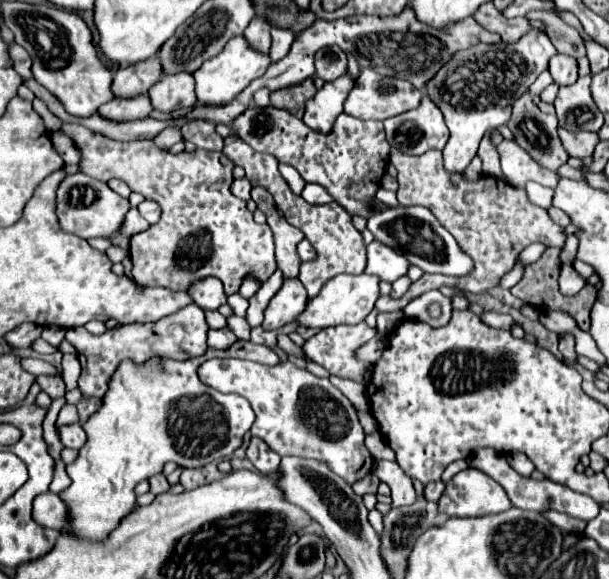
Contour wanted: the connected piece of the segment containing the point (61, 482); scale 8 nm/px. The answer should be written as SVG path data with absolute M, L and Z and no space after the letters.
M55 460L55 476L53 476L53 482L49 484L49 490L59 494L61 490L67 488L67 484L71 484L67 472L65 472L65 464L61 460Z

